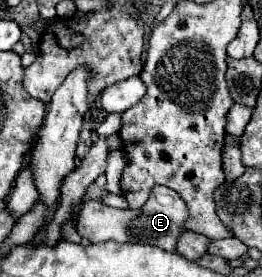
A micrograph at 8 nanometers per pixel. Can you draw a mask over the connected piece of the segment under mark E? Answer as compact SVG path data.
M155 186L149 200L145 202L145 206L141 206L139 210L119 210L119 208L111 208L105 206L103 202L95 202L95 200L87 200L83 204L81 216L79 216L79 234L83 238L89 238L93 244L99 242L137 242L137 244L151 244L151 246L159 246L167 252L175 252L177 240L185 230L183 222L187 220L187 204L183 202L183 198L179 198L175 194L175 190L167 188L167 186Z

